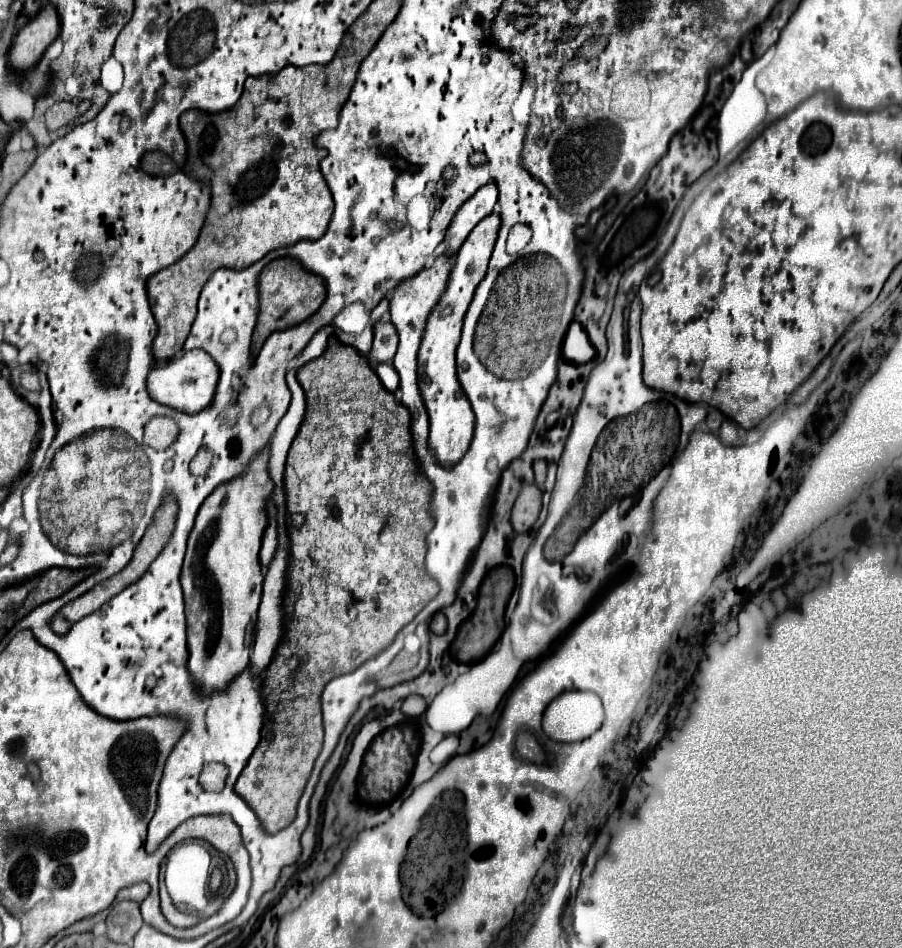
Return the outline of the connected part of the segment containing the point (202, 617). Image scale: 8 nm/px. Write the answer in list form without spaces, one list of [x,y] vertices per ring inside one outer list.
[[[269,445],[251,459],[249,467],[229,483],[219,485],[201,505],[195,527],[187,541],[187,555],[181,571],[181,585],[185,591],[185,615],[187,615],[187,647],[189,647],[189,671],[201,693],[209,695],[213,691],[225,689],[233,677],[237,677],[247,665],[255,639],[257,609],[261,601],[263,573],[259,563],[259,547],[263,531],[267,527],[265,505],[273,493],[273,481],[267,471]]]

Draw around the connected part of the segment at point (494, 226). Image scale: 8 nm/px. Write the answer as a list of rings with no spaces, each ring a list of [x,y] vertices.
[[[489,213],[465,239],[465,247],[457,253],[451,279],[447,291],[439,299],[437,307],[431,311],[425,327],[425,335],[419,349],[419,389],[429,413],[429,447],[437,455],[441,465],[457,463],[469,449],[475,429],[475,415],[471,411],[471,403],[457,381],[455,371],[455,349],[461,339],[461,327],[465,311],[473,299],[473,293],[481,279],[485,277],[489,257],[493,253],[493,245],[497,241],[497,231],[501,225],[501,217],[497,213]]]

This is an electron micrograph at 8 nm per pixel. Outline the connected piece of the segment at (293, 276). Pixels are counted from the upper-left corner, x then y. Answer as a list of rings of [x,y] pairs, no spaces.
[[[283,257],[283,259],[271,261],[263,269],[261,279],[259,279],[259,321],[253,335],[251,355],[255,357],[259,353],[261,345],[273,331],[281,331],[285,327],[297,325],[305,321],[307,317],[311,317],[321,307],[325,297],[327,297],[325,281],[319,275],[307,271],[297,259]]]

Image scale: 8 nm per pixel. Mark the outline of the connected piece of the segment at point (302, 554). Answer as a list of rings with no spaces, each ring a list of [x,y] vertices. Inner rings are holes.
[[[337,339],[329,341],[325,355],[305,363],[297,373],[297,379],[307,393],[309,409],[289,449],[285,469],[287,527],[291,537],[285,635],[265,671],[263,695],[267,713],[261,741],[235,785],[235,791],[261,817],[263,827],[269,833],[277,833],[293,823],[293,811],[297,813],[299,797],[303,795],[313,763],[321,753],[323,687],[333,677],[355,671],[359,665],[375,657],[377,651],[383,651],[439,591],[437,581],[429,579],[429,573],[425,571],[425,537],[433,529],[433,515],[429,509],[433,489],[413,459],[413,437],[409,431],[411,415],[407,407],[381,387],[381,381],[365,355]],[[355,439],[361,443],[355,445]]]

